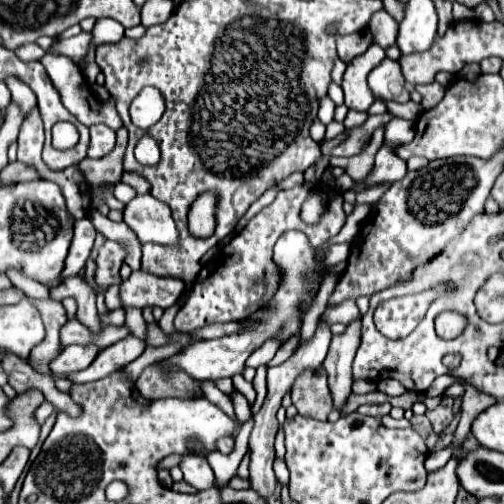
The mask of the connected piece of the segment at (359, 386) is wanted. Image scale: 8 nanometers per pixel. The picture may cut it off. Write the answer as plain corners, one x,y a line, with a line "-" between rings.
358,379
358,381
354,381
354,385
352,385
352,391
358,393
358,395
372,393
372,391
376,391
376,389
378,389
378,385
376,385
374,381
368,381
368,379

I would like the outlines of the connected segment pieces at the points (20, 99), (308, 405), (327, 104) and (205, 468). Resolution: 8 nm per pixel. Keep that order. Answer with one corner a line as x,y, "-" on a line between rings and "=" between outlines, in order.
8,77
6,79
6,85
12,93
12,101
20,107
24,119
30,115
32,109
36,109
36,95
32,93
30,87
26,87
20,79
14,79
14,77
=
320,367
316,371
304,371
298,376
292,387
291,398
300,415
326,421
334,405
325,369
=
324,97
322,99
322,103
320,103
320,111
318,111
318,119
322,121
322,123
330,123
332,119
334,119
334,103
328,99
328,97
=
184,453
180,461
180,469
184,473
184,481
194,485
196,489
212,487
212,467
204,457
196,453

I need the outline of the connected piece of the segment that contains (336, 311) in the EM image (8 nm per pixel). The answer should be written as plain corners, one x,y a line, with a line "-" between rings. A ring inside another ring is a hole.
346,301
346,303
340,303
340,305
334,307
334,309
328,309
328,313
326,313
324,317
326,317
326,321
328,321
330,325
334,325
334,323
344,323
344,325
348,325
348,323
352,323
352,319
356,321
356,319
360,319
362,315
360,315
360,311
358,311
358,307
356,307
356,301

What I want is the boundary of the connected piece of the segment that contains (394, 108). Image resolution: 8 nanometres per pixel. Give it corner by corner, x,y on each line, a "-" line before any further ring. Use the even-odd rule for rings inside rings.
386,101
386,105
388,105
390,113
394,113
396,117
402,117
402,119
408,119
408,121
416,121
418,115
422,113
422,105
418,105
414,101
408,101
404,105
402,103
390,103
390,101

